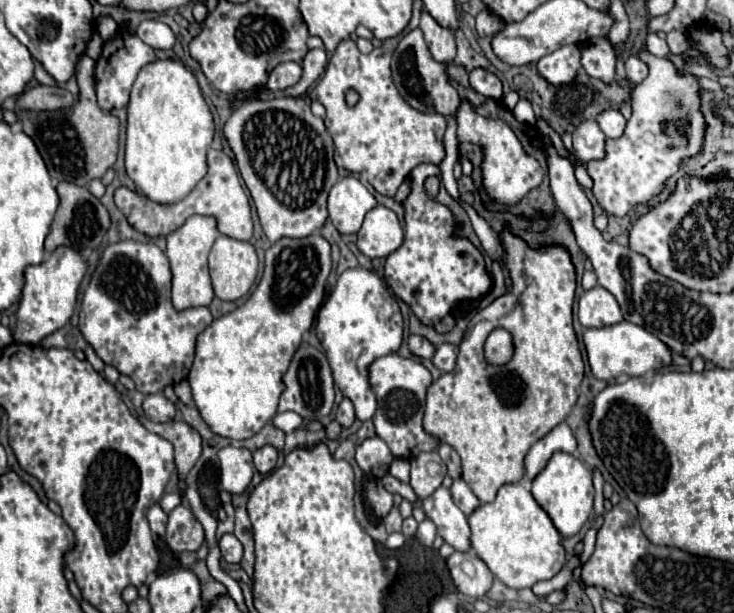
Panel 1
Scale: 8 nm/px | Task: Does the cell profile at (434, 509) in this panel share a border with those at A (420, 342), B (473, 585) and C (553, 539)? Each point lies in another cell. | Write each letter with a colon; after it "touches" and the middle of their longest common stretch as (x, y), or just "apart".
A: apart
B: touches (462, 551)
C: touches (470, 532)

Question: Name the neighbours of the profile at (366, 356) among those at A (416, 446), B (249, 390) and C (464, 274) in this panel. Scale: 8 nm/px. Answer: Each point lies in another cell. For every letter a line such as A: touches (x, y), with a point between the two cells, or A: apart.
A: touches (370, 383)
B: touches (318, 309)
C: touches (387, 286)

